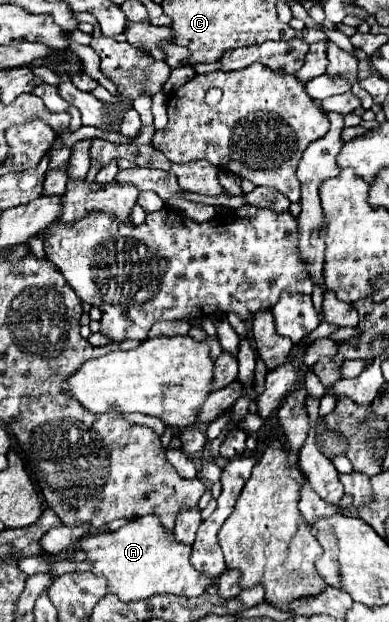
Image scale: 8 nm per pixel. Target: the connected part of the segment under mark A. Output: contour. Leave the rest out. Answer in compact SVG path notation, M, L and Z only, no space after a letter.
M147 514L139 520L131 520L115 532L101 532L85 536L79 548L93 564L93 574L109 580L109 592L117 594L123 602L143 600L155 594L175 596L201 596L209 586L217 584L217 578L203 576L191 568L191 546L175 540L175 534L165 530L155 514Z

